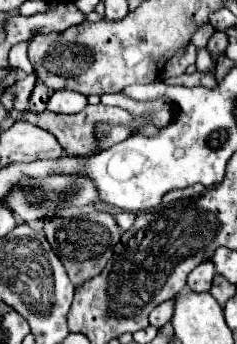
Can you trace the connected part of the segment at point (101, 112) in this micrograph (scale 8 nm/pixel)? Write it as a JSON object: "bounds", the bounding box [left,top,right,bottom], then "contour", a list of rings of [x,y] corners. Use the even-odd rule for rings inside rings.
{"bounds":[21,104,131,156],"contour":[[[97,104],[97,106],[87,106],[85,110],[81,110],[79,114],[55,114],[55,112],[49,112],[49,110],[43,110],[43,112],[31,112],[31,110],[25,110],[21,114],[21,120],[33,124],[33,126],[39,126],[47,132],[51,132],[59,144],[63,146],[65,154],[71,154],[71,156],[85,156],[85,154],[91,154],[93,146],[95,146],[95,132],[93,132],[93,126],[95,122],[111,122],[111,124],[129,124],[131,122],[131,114],[123,108],[117,108],[117,106],[103,106],[103,104]]]}

